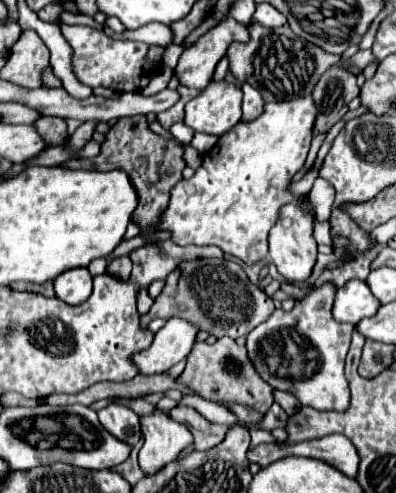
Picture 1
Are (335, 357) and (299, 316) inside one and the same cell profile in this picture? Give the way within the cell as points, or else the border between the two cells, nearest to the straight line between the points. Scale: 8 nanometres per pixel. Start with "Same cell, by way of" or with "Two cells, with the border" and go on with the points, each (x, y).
Same cell, by way of (315, 335)

